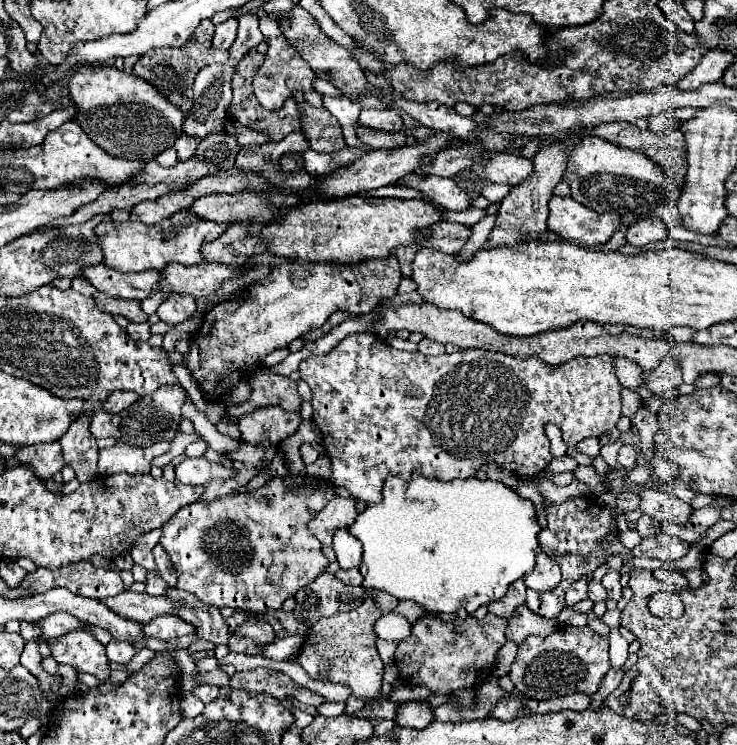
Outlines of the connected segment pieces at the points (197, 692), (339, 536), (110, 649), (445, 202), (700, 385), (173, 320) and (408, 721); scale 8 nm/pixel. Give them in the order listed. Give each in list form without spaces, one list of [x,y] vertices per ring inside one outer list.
[[[200,685],[200,687],[196,687],[192,691],[192,695],[198,697],[202,703],[210,703],[218,695],[218,687],[214,687],[214,685]]]
[[[336,529],[332,549],[342,569],[352,569],[362,563],[362,545],[344,529]]]
[[[110,641],[106,645],[106,655],[112,663],[128,665],[132,661],[132,657],[136,655],[136,647],[130,643],[122,643],[122,641]]]
[[[410,173],[410,175],[402,177],[396,183],[396,187],[416,189],[416,191],[424,193],[426,197],[430,197],[432,201],[436,201],[444,209],[466,209],[466,207],[470,207],[466,191],[462,191],[452,179],[444,179],[444,177],[436,177],[436,175],[420,177],[416,173]]]
[[[702,373],[698,379],[696,379],[696,389],[710,389],[710,387],[716,387],[720,383],[718,375],[714,373]]]
[[[172,295],[158,307],[158,317],[168,325],[176,325],[190,319],[194,311],[196,301],[192,295]]]
[[[406,701],[398,705],[398,715],[394,719],[396,725],[400,727],[414,727],[414,729],[424,729],[434,721],[432,709],[428,707],[426,701]]]

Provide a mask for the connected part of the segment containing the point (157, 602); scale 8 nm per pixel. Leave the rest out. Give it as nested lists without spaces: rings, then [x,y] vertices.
[[[122,591],[122,595],[110,597],[104,601],[106,607],[110,607],[114,613],[136,619],[136,621],[150,621],[158,615],[170,615],[176,613],[182,603],[168,599],[168,597],[152,597],[148,593],[134,593],[134,591]]]

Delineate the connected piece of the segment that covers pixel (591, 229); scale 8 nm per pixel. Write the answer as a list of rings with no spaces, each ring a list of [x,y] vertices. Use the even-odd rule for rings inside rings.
[[[552,197],[548,229],[564,241],[584,243],[588,247],[604,245],[620,227],[618,213],[596,213],[582,207],[572,197]]]

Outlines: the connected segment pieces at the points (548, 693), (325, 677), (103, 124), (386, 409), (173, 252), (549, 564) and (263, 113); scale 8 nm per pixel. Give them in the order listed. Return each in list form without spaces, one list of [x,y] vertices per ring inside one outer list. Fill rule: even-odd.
[[[564,627],[550,637],[528,637],[518,645],[518,655],[510,669],[516,689],[528,699],[554,699],[570,693],[592,695],[610,669],[608,637],[594,633],[590,627]]]
[[[366,597],[362,605],[350,613],[340,613],[328,619],[320,619],[312,625],[304,639],[304,647],[298,653],[298,663],[302,669],[316,681],[332,681],[332,683],[346,683],[352,689],[352,695],[366,703],[374,703],[380,697],[382,687],[382,673],[384,665],[376,649],[376,631],[374,623],[380,619],[380,611],[376,609],[374,601]],[[320,661],[328,665],[326,671],[320,671]]]
[[[78,67],[68,83],[70,99],[78,107],[76,121],[98,147],[122,159],[152,161],[158,153],[174,147],[182,135],[184,115],[170,105],[148,81],[118,71],[116,67]]]
[[[356,333],[348,335],[342,339],[328,355],[322,357],[310,357],[300,363],[300,377],[310,385],[312,389],[312,421],[318,425],[322,439],[324,439],[324,449],[328,451],[328,457],[332,461],[332,477],[330,481],[338,487],[346,487],[352,497],[362,499],[362,501],[380,501],[382,495],[382,485],[388,475],[402,475],[410,477],[412,471],[422,471],[424,477],[428,479],[438,479],[438,481],[452,481],[452,479],[468,479],[474,475],[474,471],[490,461],[494,461],[498,467],[512,471],[516,477],[528,479],[540,475],[552,461],[550,455],[550,441],[546,437],[544,427],[548,423],[554,423],[562,431],[562,439],[566,439],[568,447],[574,447],[578,441],[586,437],[600,437],[602,433],[614,429],[616,421],[620,419],[620,383],[614,375],[614,363],[610,355],[596,355],[596,357],[574,357],[570,363],[562,363],[558,367],[550,367],[548,363],[542,363],[542,359],[516,359],[504,353],[496,351],[486,351],[486,349],[462,349],[452,355],[444,353],[438,357],[428,357],[422,355],[420,351],[398,351],[384,339],[378,339],[374,333]]]
[[[190,209],[178,211],[178,215],[166,217],[162,223],[144,225],[144,223],[100,223],[96,227],[96,235],[100,239],[104,251],[104,263],[122,271],[148,271],[166,267],[166,263],[204,263],[202,245],[220,237],[230,223],[210,223],[206,219],[198,219]]]
[[[538,553],[536,567],[530,575],[524,575],[524,583],[528,589],[536,591],[552,591],[562,581],[562,573],[556,561],[552,561],[546,553]]]
[[[256,49],[254,51],[248,51],[244,57],[242,57],[242,63],[238,63],[234,75],[232,75],[232,91],[234,91],[234,97],[232,97],[232,103],[228,107],[228,117],[238,121],[240,125],[244,127],[250,127],[254,131],[260,131],[260,133],[268,133],[268,139],[272,143],[278,143],[282,141],[288,133],[294,133],[294,131],[300,131],[302,125],[300,125],[300,119],[298,119],[298,105],[294,99],[288,99],[284,103],[284,107],[280,111],[266,111],[254,97],[254,91],[252,91],[252,77],[256,75],[256,69],[262,65],[264,61],[264,55],[258,53]]]

